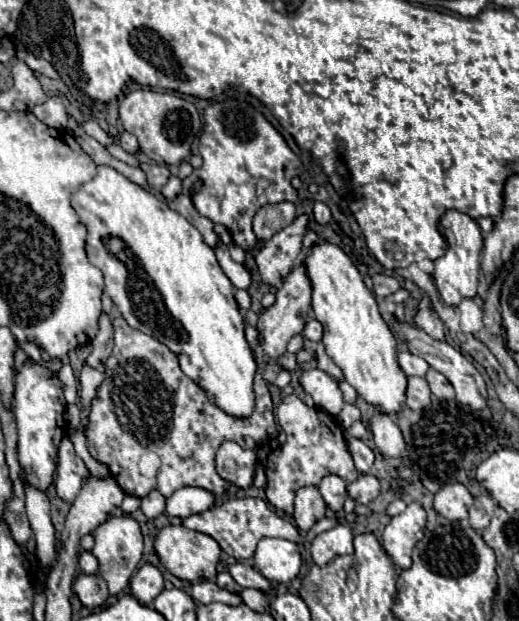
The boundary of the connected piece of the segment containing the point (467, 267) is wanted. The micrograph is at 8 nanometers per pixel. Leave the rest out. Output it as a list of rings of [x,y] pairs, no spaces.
[[[449,209],[441,219],[439,219],[439,233],[443,235],[447,243],[447,253],[439,259],[435,259],[435,273],[433,281],[447,305],[457,305],[463,297],[475,297],[477,293],[477,283],[479,283],[479,255],[483,247],[483,237],[481,229],[475,219],[469,215]]]

